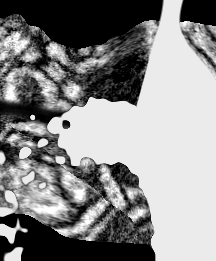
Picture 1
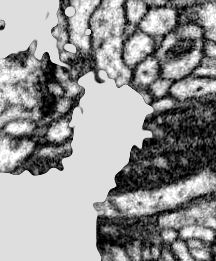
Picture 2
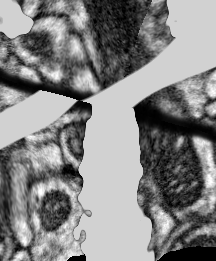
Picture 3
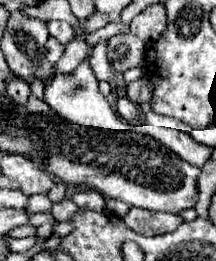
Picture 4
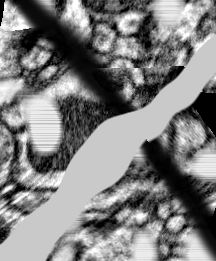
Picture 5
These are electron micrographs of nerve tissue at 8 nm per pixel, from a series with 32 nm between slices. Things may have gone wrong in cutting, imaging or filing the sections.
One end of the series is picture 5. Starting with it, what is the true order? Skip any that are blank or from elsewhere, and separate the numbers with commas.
5, 4, 1, 3, 2

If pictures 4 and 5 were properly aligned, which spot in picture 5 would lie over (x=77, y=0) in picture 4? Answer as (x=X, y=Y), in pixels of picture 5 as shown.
(x=106, y=37)

